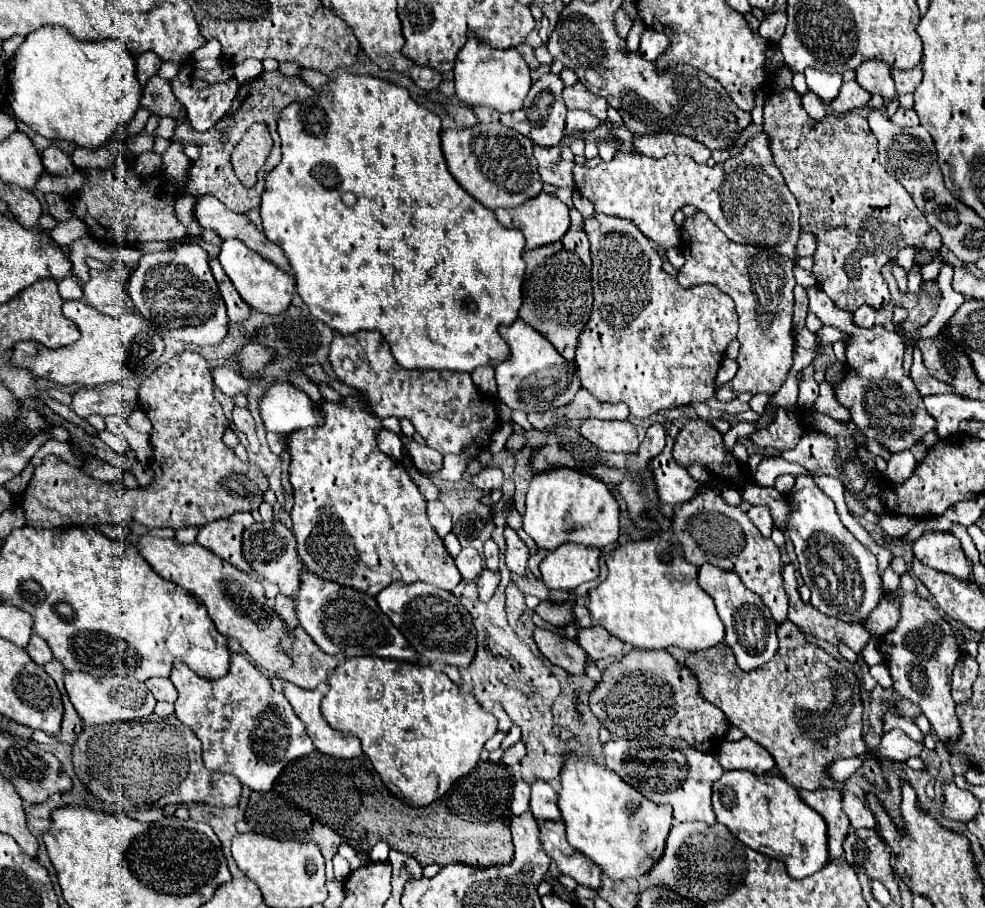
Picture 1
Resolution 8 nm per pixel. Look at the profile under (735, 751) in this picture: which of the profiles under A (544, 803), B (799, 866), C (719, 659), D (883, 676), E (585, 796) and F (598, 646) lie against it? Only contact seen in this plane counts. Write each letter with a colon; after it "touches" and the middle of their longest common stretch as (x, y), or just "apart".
A: apart
B: touches (747, 770)
C: touches (763, 747)
D: apart
E: apart
F: apart

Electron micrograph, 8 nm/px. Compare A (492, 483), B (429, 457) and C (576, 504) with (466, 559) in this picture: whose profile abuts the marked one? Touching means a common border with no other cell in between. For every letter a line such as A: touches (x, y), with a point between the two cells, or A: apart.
A: apart
B: apart
C: apart

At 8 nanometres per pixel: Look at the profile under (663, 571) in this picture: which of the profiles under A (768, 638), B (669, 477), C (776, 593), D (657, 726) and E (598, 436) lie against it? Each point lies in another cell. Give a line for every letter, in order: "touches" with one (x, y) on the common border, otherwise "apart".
A: touches (713, 603)
B: apart
C: touches (683, 553)
D: touches (649, 649)
E: apart

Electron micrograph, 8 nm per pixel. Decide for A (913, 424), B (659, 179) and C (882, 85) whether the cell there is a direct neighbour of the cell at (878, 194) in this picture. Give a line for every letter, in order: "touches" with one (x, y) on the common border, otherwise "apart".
A: touches (832, 300)
B: touches (783, 179)
C: apart

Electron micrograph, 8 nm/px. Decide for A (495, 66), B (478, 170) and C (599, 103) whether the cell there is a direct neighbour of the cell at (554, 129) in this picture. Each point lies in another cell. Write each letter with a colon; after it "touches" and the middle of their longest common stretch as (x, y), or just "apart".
A: touches (507, 112)
B: touches (510, 128)
C: touches (562, 98)

